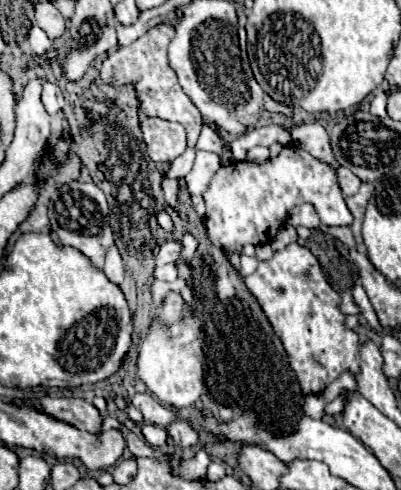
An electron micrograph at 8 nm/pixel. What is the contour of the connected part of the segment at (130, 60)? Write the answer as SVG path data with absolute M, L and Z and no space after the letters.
M160 23L146 31L140 39L136 39L128 47L120 47L112 55L108 55L100 67L100 79L108 85L134 85L138 95L138 105L146 115L166 117L168 121L178 121L184 125L188 133L188 147L194 147L202 129L202 115L192 105L190 97L178 85L174 69L168 65L166 49L174 37L174 27L168 23Z

